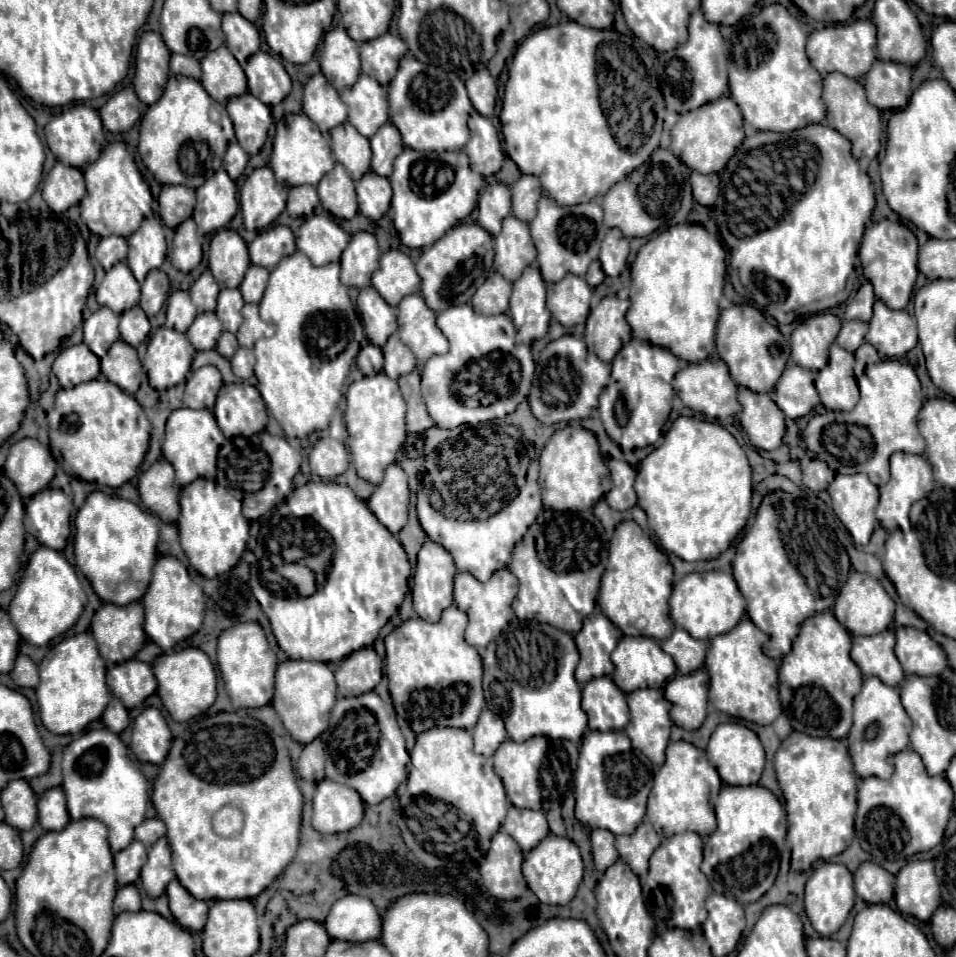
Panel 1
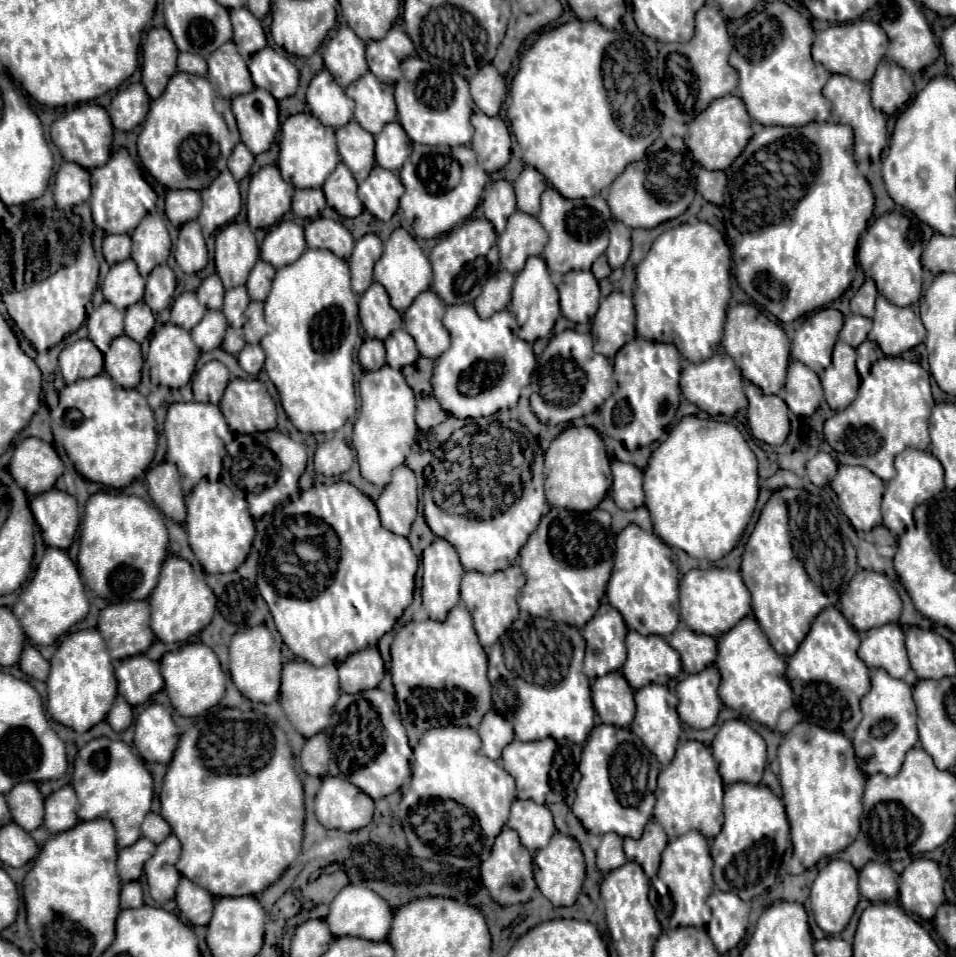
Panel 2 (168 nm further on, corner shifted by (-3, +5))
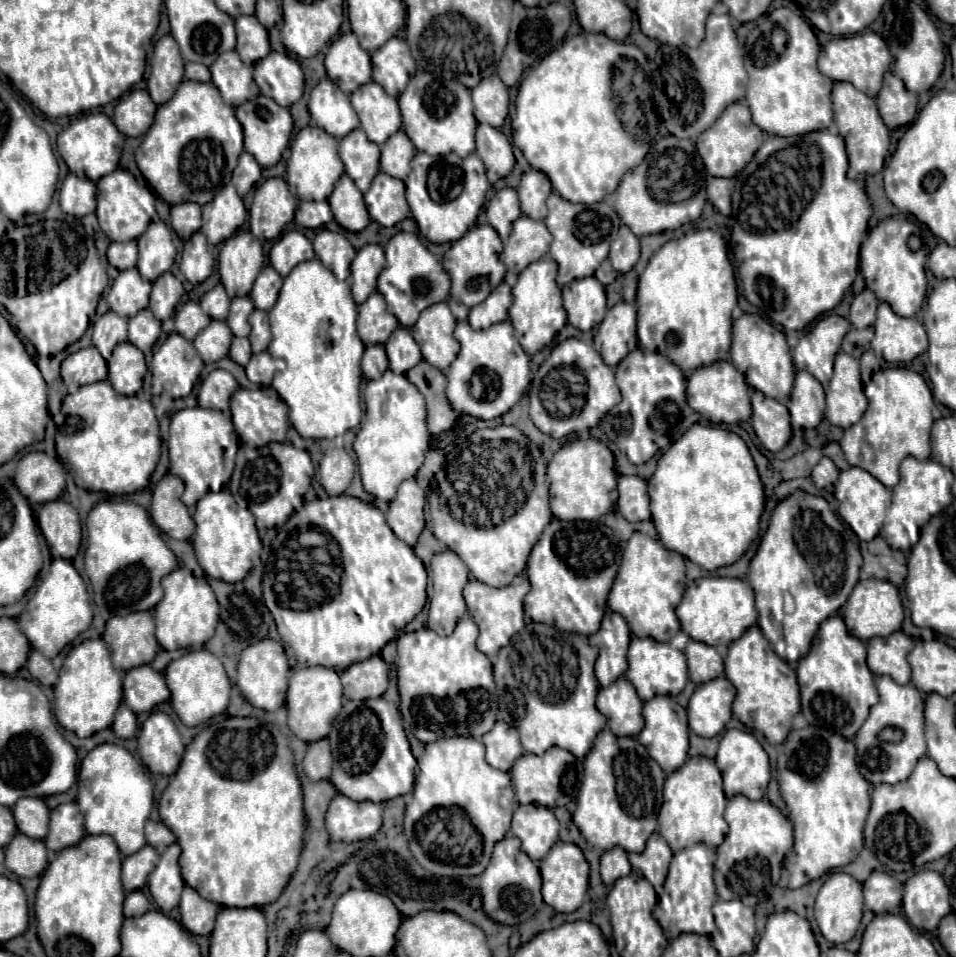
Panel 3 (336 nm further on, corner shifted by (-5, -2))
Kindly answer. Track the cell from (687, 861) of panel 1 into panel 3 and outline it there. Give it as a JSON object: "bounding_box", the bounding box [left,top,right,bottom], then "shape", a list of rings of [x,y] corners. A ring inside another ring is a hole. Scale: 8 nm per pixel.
{"bounding_box":[658,843,718,935],"shape":[[[696,843],[676,853],[670,863],[670,873],[668,873],[668,879],[664,883],[664,893],[659,896],[658,903],[661,908],[668,908],[674,914],[676,927],[682,933],[710,935],[716,929],[716,923],[712,917],[712,905],[718,899],[716,887],[712,881],[714,859],[716,859],[716,851],[712,847],[706,847],[704,843]]]}

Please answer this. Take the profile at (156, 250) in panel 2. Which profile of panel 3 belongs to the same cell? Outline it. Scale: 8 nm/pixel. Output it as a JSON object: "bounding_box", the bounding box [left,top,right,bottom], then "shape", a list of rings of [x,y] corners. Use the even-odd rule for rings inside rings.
{"bounding_box":[138,221,176,281],"shape":[[[152,221],[142,237],[138,237],[138,271],[142,279],[154,281],[170,271],[176,257],[176,247],[170,237],[170,227],[164,221]]]}

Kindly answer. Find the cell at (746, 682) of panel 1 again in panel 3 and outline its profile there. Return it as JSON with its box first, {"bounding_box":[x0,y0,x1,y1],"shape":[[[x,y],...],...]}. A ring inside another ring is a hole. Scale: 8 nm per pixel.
{"bounding_box":[724,625,800,745],"shape":[[[752,625],[740,639],[730,643],[724,665],[726,677],[736,687],[736,699],[732,703],[734,715],[748,729],[760,731],[768,743],[780,745],[792,729],[792,717],[800,711],[796,671],[772,651],[758,625]]]}

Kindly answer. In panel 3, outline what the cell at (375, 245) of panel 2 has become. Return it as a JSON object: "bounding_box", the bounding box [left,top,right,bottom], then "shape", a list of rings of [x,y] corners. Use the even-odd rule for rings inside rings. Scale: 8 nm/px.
{"bounding_box":[350,245,386,305],"shape":[[[382,245],[362,247],[350,265],[350,289],[354,301],[360,305],[376,291],[376,279],[386,265]]]}

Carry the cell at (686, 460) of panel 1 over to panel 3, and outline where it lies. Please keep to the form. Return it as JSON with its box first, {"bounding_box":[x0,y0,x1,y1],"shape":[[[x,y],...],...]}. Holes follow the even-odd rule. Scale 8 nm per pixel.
{"bounding_box":[648,425,764,569],"shape":[[[692,425],[672,447],[658,459],[654,475],[648,479],[650,511],[660,541],[700,565],[702,569],[718,569],[736,563],[760,533],[760,515],[764,511],[764,487],[758,477],[754,459],[746,443],[732,431],[708,425]]]}

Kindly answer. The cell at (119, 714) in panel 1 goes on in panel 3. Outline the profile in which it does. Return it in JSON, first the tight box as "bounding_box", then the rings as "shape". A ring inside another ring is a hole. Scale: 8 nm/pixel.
{"bounding_box":[112,703,138,739],"shape":[[[124,703],[118,707],[114,723],[112,723],[112,731],[120,737],[120,739],[132,739],[136,735],[138,723],[136,723],[136,713],[130,711]]]}

